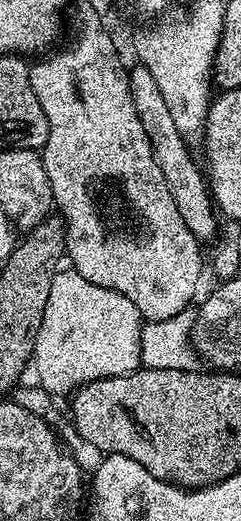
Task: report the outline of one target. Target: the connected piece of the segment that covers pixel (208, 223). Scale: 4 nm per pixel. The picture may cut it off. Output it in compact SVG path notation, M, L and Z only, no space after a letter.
M140 64L131 68L129 83L142 127L146 129L146 137L150 137L150 145L154 149L158 169L162 169L162 177L166 177L166 185L170 185L170 197L174 197L174 205L178 205L178 213L182 213L182 221L186 221L186 229L190 229L190 233L194 233L194 237L201 241L214 238L218 208L213 200L209 183L201 164L198 161L196 164L192 157L193 150L174 125L172 113L169 112L158 84L150 71Z

